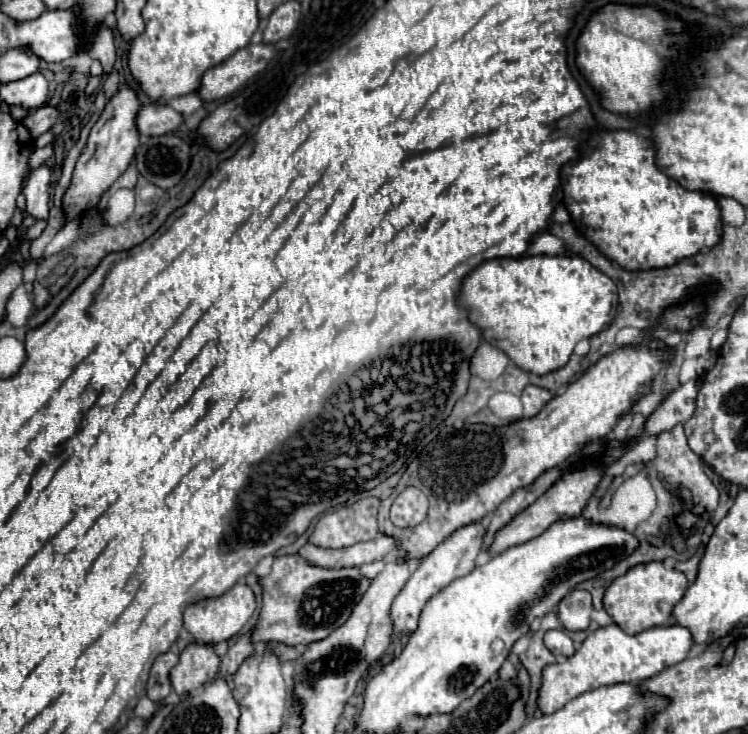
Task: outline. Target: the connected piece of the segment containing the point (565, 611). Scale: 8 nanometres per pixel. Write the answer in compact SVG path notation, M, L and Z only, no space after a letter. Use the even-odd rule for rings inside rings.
M573 590L559 602L559 620L567 630L587 630L591 610L591 594L587 590Z

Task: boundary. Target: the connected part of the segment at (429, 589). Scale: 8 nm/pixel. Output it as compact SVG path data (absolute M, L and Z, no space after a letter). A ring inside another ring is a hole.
M483 522L469 524L461 530L457 530L455 534L451 534L425 560L421 560L419 568L409 576L403 590L393 600L393 610L389 614L393 618L393 634L411 634L413 630L417 630L419 614L421 614L425 602L429 598L433 598L433 594L437 594L437 590L443 590L445 586L449 586L449 582L469 574L473 568L489 560L488 554L483 552L483 534L485 534Z

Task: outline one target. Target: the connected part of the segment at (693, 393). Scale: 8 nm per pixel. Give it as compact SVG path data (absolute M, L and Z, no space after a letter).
M697 378L689 380L687 384L681 384L661 406L647 418L643 426L643 434L661 434L665 430L671 430L677 424L687 422L693 416L695 410L695 398L701 390L701 382Z

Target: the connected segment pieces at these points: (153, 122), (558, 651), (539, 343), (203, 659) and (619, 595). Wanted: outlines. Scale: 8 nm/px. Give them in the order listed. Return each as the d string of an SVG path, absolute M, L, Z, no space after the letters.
M149 104L139 110L137 128L141 134L147 136L161 136L171 134L183 124L183 114L173 110L167 104Z
M549 630L545 634L545 646L551 650L551 654L555 654L557 658L569 658L575 654L573 648L573 640L567 636L567 632L563 630Z
M523 256L523 258L517 258L517 260L513 260L513 258L495 258L495 260L489 260L489 262L483 262L481 266L477 266L463 280L459 304L469 308L469 318L471 318L471 322L475 322L483 330L485 342L501 348L521 370L537 374L537 376L545 376L549 372L555 372L555 370L563 368L569 362L569 358L573 354L573 348L575 348L575 344L579 340L591 338L591 336L603 332L611 324L611 320L615 318L615 310L617 310L617 286L615 286L615 282L609 276L605 276L595 266L591 266L585 258L579 258L579 256Z
M189 644L179 658L179 664L171 670L171 686L183 696L207 682L211 682L219 672L219 656L213 652L211 644Z
M649 562L641 566L633 566L627 574L613 580L607 588L603 606L607 614L613 616L615 624L625 630L625 634L639 634L647 628L655 628L661 624L669 624L673 606L683 598L687 590L687 578L683 572L672 570L665 562Z

